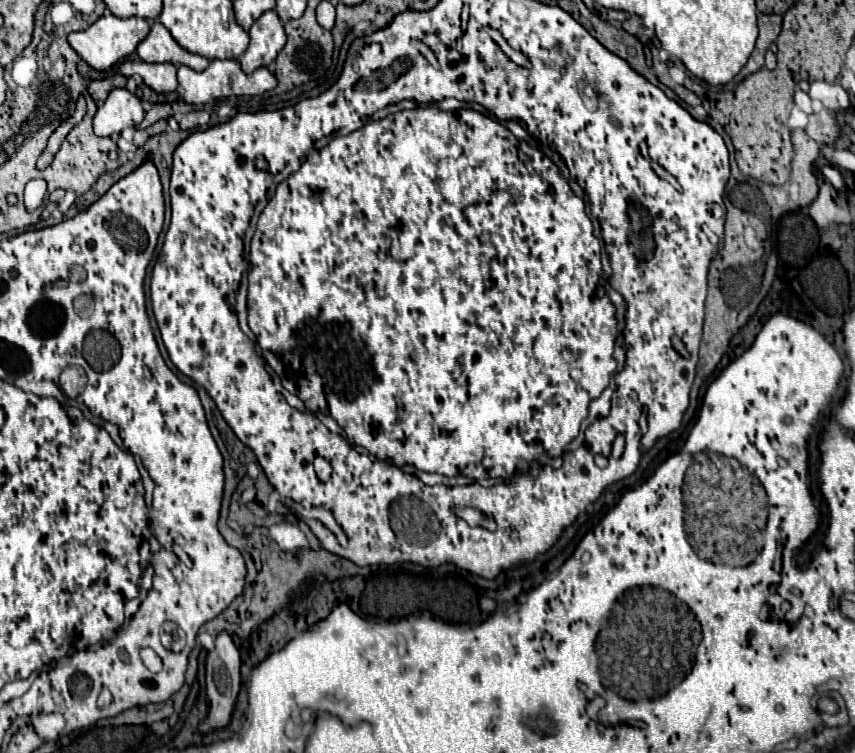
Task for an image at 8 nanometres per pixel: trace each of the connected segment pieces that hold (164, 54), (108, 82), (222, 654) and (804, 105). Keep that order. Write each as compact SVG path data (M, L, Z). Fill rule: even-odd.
M158 21L152 25L148 37L138 45L136 53L146 63L174 63L174 65L186 65L194 71L204 71L210 63L200 55L192 55L184 51L172 39L172 35L168 35L168 29Z
M120 73L112 75L112 77L106 77L106 79L100 79L100 81L90 81L88 93L92 95L94 101L104 101L108 97L108 93L116 87L126 87L126 79Z
M220 631L214 641L214 649L206 657L206 689L208 689L208 701L210 701L210 713L200 723L200 731L208 733L214 727L224 727L230 721L232 707L236 703L236 695L240 691L240 653L234 645L234 639L228 631Z
M802 89L794 91L794 103L804 111L804 113L812 113L812 99L808 97L808 93L804 93Z

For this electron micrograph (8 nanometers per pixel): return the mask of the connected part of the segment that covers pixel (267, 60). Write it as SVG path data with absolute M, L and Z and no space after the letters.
M266 11L248 31L250 37L250 45L246 49L246 53L238 59L240 69L248 75L254 69L260 67L268 67L278 51L284 47L286 43L286 35L284 35L284 25L280 23L278 15L274 11Z

